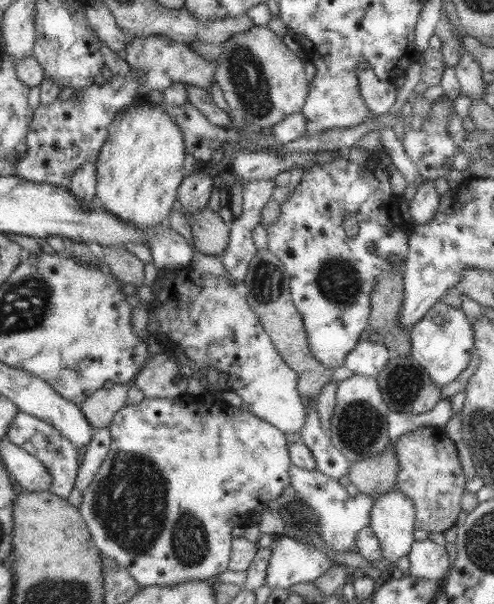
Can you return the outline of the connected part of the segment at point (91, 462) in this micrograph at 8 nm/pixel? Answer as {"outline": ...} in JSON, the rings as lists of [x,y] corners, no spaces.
{"outline":[[[108,428],[93,429],[91,438],[80,456],[80,467],[74,484],[79,491],[85,490],[94,479],[99,467],[103,465],[107,454],[109,454],[112,441]]]}

